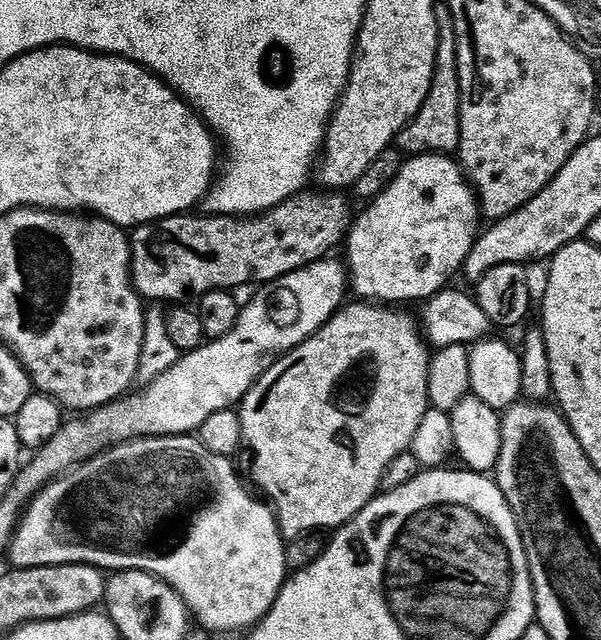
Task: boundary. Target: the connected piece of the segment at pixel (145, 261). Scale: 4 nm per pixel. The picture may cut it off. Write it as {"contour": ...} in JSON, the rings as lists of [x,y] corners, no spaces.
{"contour":[[[319,192],[320,194],[297,193],[279,202],[272,210],[255,216],[234,214],[196,214],[185,212],[162,218],[155,225],[140,224],[131,231],[130,247],[132,262],[130,275],[132,285],[141,299],[153,298],[156,302],[184,304],[189,300],[199,300],[211,290],[235,291],[236,286],[247,282],[263,284],[286,276],[290,270],[300,269],[302,263],[321,261],[339,244],[354,221],[354,210],[348,207],[345,195],[340,192]]]}

